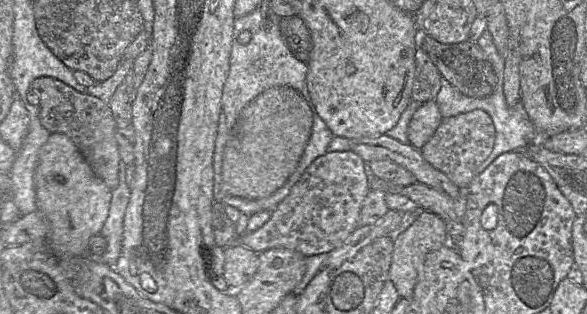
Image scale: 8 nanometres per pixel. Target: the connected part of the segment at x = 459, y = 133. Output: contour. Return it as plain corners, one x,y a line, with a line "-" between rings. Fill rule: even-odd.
476,109
442,119
420,152
426,162
444,173
452,183
464,191
474,178
475,170
491,153
494,142
495,127
491,117
485,111

